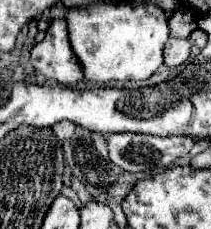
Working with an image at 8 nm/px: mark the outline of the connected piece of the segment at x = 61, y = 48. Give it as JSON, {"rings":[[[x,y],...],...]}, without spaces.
{"rings":[[[53,19],[49,23],[45,39],[31,49],[31,63],[37,71],[63,85],[85,79],[83,67],[69,45],[65,19]]]}

